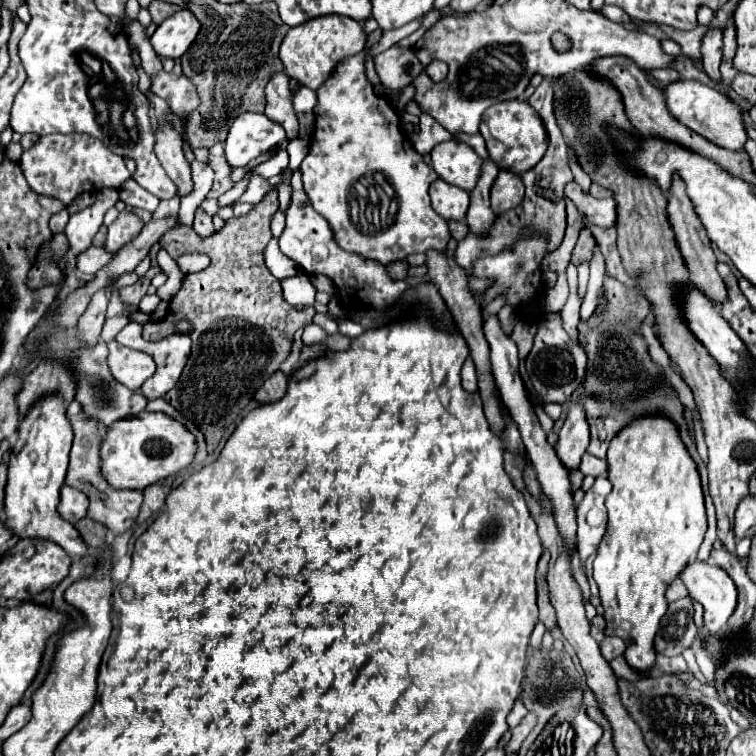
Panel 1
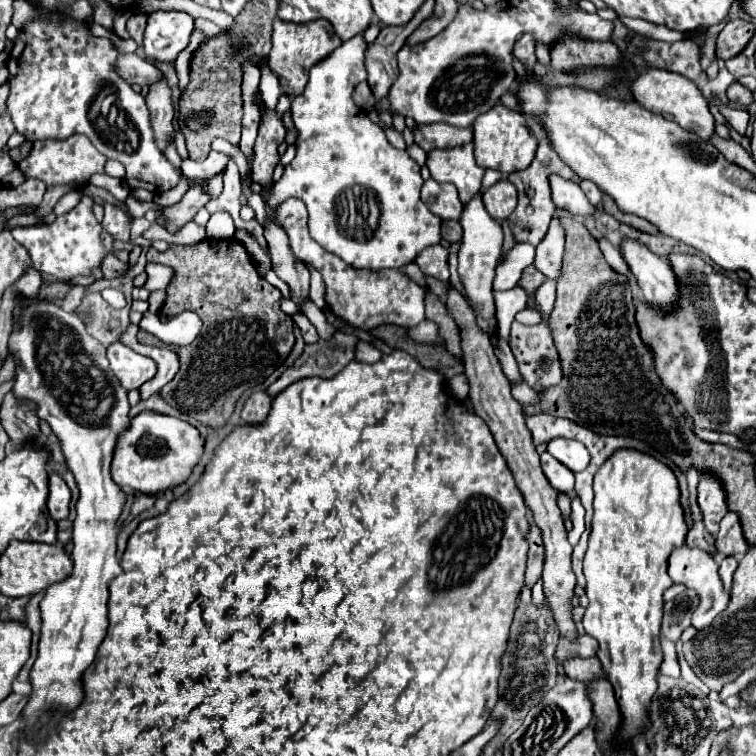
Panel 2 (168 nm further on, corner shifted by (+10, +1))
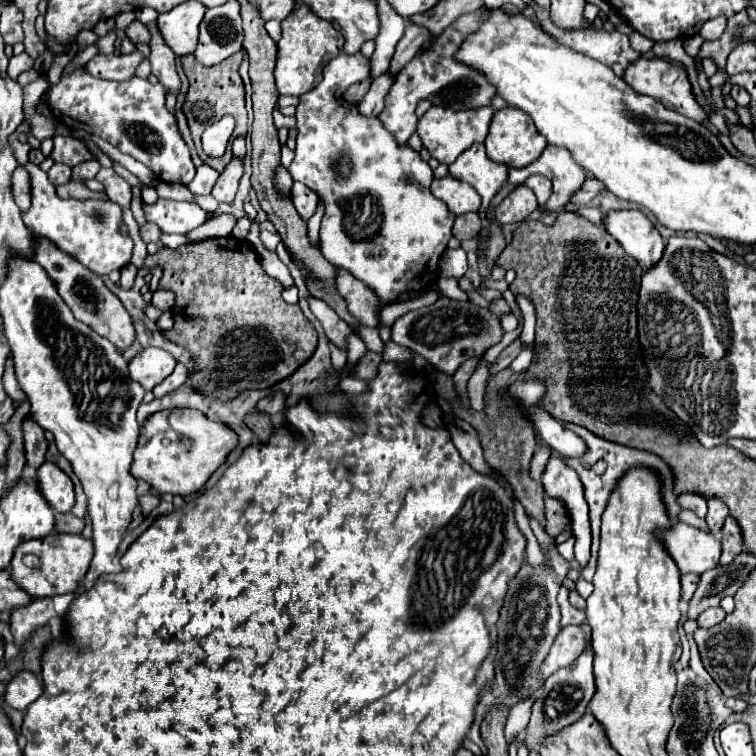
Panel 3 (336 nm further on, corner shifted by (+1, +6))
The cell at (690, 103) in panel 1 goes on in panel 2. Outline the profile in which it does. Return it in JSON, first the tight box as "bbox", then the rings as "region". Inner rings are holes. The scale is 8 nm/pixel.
{"bbox":[630,66,714,140],"region":[[[648,66],[630,82],[630,92],[634,100],[638,100],[646,110],[652,110],[656,114],[662,114],[664,118],[670,118],[672,122],[678,122],[682,128],[698,134],[700,138],[708,140],[714,134],[714,118],[708,110],[708,100],[700,94],[694,82],[682,74]]]}

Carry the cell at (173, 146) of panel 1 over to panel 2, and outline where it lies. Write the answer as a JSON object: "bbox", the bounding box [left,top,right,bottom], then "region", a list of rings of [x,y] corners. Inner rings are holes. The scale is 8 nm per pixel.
{"bbox":[146,78,174,150],"region":[[[160,78],[158,82],[154,82],[154,86],[150,86],[148,94],[146,94],[146,106],[150,110],[150,120],[152,120],[152,128],[156,134],[156,144],[160,150],[166,148],[170,134],[174,132],[172,128],[172,116],[174,116],[174,108],[172,108],[172,90],[166,82],[166,78]]]}

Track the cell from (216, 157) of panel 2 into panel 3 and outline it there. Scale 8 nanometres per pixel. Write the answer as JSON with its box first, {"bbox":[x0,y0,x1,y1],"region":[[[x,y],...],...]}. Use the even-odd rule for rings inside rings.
{"bbox":[187,163,219,195],"region":[[[203,163],[203,165],[197,167],[197,173],[195,173],[193,181],[191,181],[187,187],[189,187],[191,193],[207,195],[207,193],[211,193],[211,189],[213,189],[217,177],[219,177],[219,171],[215,171],[213,167],[209,167],[209,165]]]}

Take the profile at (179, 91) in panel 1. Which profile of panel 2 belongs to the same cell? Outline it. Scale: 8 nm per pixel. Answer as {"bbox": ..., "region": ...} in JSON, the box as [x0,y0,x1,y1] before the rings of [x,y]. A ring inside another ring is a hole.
{"bbox":[114,54,162,86],"region":[[[122,54],[118,62],[114,62],[114,70],[118,70],[118,76],[128,84],[138,86],[150,86],[162,76],[162,72],[152,62],[138,54]]]}

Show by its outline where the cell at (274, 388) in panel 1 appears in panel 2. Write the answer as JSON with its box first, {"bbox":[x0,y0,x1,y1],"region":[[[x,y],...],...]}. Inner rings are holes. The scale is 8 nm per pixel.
{"bbox":[242,392,272,426],"region":[[[256,392],[252,394],[244,408],[242,408],[242,420],[250,426],[254,424],[262,424],[268,416],[268,410],[270,410],[270,404],[272,404],[272,398],[266,394],[266,392]]]}

